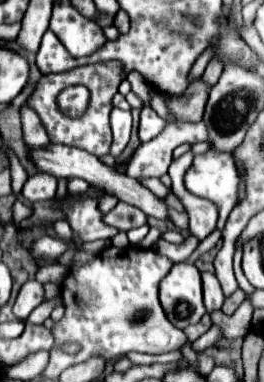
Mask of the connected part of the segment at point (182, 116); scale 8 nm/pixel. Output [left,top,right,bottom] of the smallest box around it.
[163,79,211,121]

